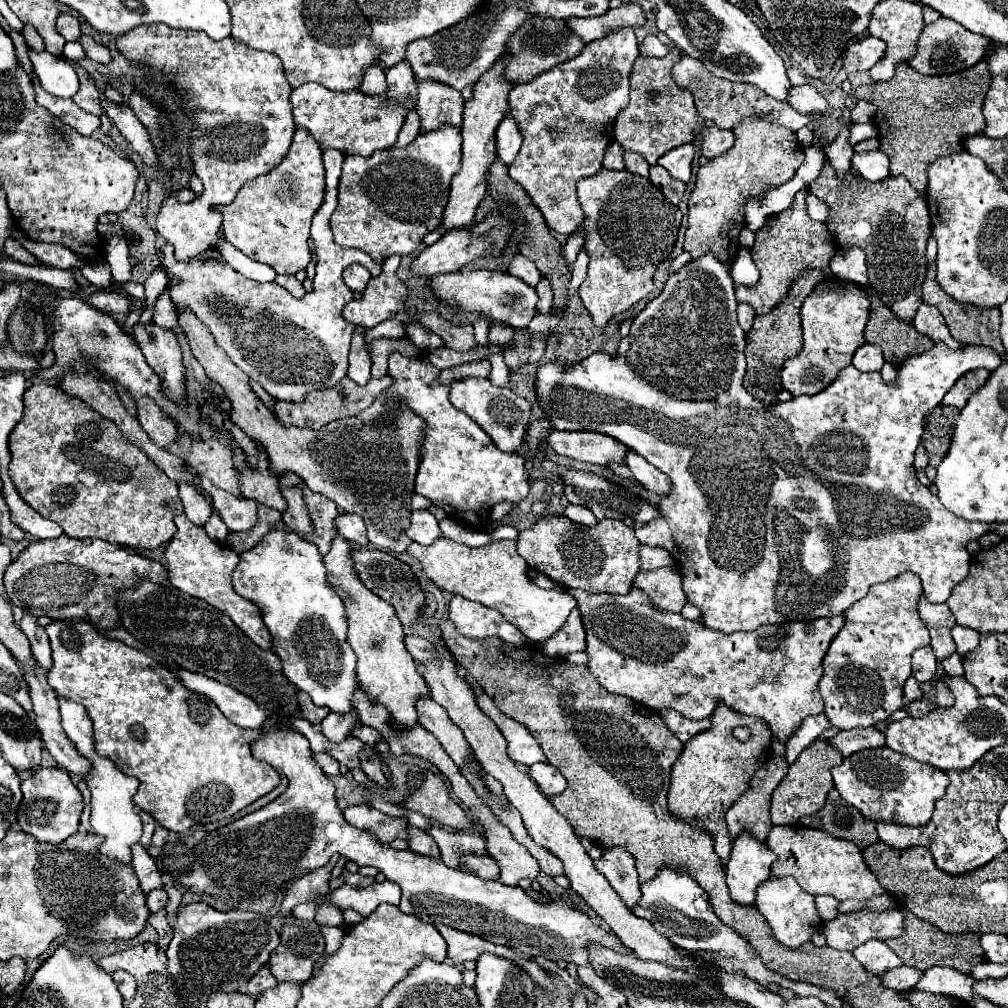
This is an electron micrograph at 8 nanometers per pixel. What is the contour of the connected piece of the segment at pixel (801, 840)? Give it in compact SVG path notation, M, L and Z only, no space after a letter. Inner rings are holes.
M774 826L766 838L766 846L778 856L778 860L772 864L772 876L794 876L798 884L812 896L830 894L838 900L870 900L886 892L866 866L862 850L856 844L838 840L824 830L804 826Z

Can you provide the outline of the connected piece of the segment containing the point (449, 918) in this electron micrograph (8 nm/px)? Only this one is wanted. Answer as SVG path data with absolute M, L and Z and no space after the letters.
M268 718L264 722L264 738L254 742L252 754L254 758L268 762L270 766L280 768L286 778L290 780L284 794L280 794L274 802L260 808L258 812L252 812L244 818L234 820L228 826L222 826L214 832L192 832L192 834L170 834L178 836L164 844L160 856L158 856L158 870L160 874L166 874L174 880L178 880L184 888L208 894L214 898L222 898L230 908L238 908L238 904L254 902L264 898L266 894L272 894L280 888L286 888L288 882L294 878L306 874L304 870L316 870L328 864L332 854L340 854L358 866L374 866L378 868L390 882L396 882L402 888L402 902L400 910L404 914L414 914L426 924L444 924L468 934L476 934L484 940L490 940L494 944L504 944L510 948L520 948L528 956L550 956L550 960L558 962L574 962L574 964L588 964L588 942L600 942L606 948L616 948L618 952L630 952L624 946L620 946L618 938L612 932L606 932L600 928L590 916L586 916L580 910L570 908L564 902L552 902L552 904L540 904L534 902L520 886L506 886L500 880L480 880L476 874L450 868L440 858L420 856L410 850L396 852L390 846L380 846L376 840L376 834L358 830L346 824L342 810L336 804L336 786L330 782L328 776L324 776L322 768L312 758L312 750L308 740L294 732L290 726L278 726L276 718Z

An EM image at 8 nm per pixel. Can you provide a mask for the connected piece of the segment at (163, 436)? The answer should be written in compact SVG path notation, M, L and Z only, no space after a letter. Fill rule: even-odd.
M148 396L136 400L136 410L138 410L138 422L142 424L144 432L160 446L168 448L178 434L176 424L162 412L162 408Z

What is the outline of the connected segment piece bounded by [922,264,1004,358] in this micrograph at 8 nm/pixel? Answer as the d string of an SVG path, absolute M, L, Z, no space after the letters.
M930 264L928 266L928 274L926 274L926 280L922 284L922 298L926 304L932 304L940 310L940 314L944 316L952 336L956 340L960 340L962 344L972 344L972 346L988 346L992 348L994 352L998 352L1002 358L1004 358L1004 346L1002 346L1002 340L1000 340L1000 310L998 308L968 308L968 304L956 304L956 300L952 300L942 288L940 284L936 284L936 266Z

